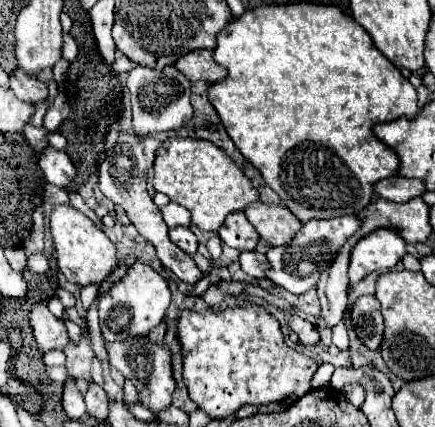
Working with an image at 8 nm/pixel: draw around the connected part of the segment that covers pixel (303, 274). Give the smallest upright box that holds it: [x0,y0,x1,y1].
[265,215,361,293]

